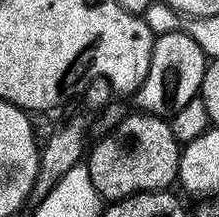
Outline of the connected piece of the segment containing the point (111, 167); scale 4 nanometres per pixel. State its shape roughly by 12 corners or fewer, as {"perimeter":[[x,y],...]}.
{"perimeter":[[160,115],[119,120],[88,152],[102,200],[178,182],[181,147]]}

